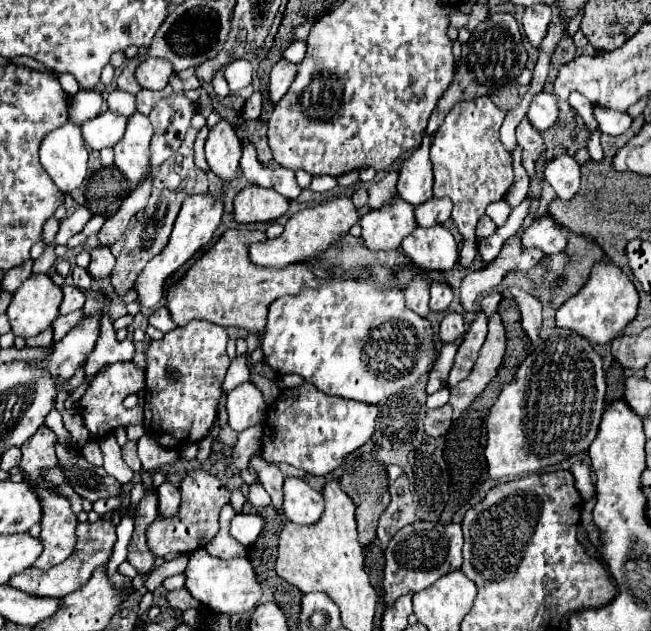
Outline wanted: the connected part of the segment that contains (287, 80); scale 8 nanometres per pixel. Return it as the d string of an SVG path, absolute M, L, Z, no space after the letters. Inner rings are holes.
M281 59L273 67L273 71L269 75L269 101L273 105L277 105L279 99L287 93L289 85L293 83L293 79L295 79L295 65L285 61L285 59Z

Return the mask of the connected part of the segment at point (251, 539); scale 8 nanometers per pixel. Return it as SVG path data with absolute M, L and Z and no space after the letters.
M235 515L231 521L231 535L245 547L253 547L257 537L263 531L263 517L261 515Z

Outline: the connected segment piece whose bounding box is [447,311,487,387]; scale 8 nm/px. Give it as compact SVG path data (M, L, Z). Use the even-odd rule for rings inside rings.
M477 313L475 321L471 323L463 343L459 345L457 349L457 355L455 355L455 365L449 373L449 379L447 379L447 387L455 387L459 381L463 381L473 365L475 365L475 359L479 355L479 349L483 347L485 343L485 337L487 337L487 315L485 313Z

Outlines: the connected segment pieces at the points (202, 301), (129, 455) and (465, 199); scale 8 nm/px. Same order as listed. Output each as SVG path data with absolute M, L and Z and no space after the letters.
M229 229L221 239L167 291L167 307L173 321L185 327L193 319L211 321L223 327L241 327L263 339L267 325L267 309L281 295L299 295L303 285L315 287L315 277L309 265L293 265L285 269L257 267L249 259L249 245L265 241L263 231Z
M127 441L123 445L123 459L131 467L133 473L139 473L141 471L141 461L137 457L137 441Z
M479 97L473 103L457 103L431 143L435 197L449 197L453 201L451 219L463 237L463 247L459 251L459 263L463 267L471 265L477 255L477 221L485 215L487 205L501 201L515 183L511 153L499 139L503 117L505 113L489 97Z

